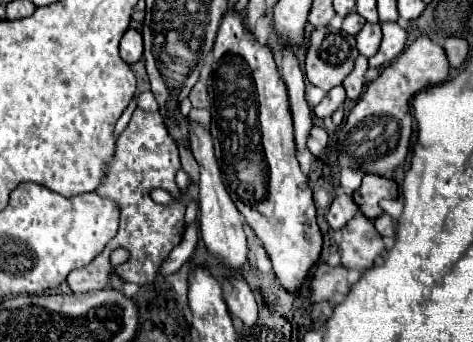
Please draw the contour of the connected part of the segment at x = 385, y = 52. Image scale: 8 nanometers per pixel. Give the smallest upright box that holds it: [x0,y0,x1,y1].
[369,23,407,67]

